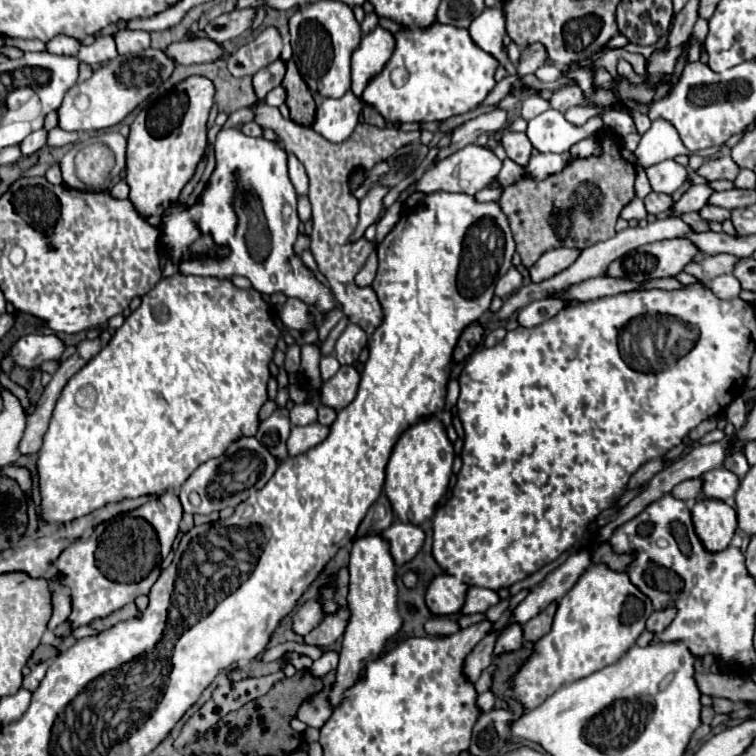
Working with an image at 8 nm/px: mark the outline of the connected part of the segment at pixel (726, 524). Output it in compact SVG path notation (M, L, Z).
M697 499L691 515L697 535L709 551L723 551L731 543L737 527L735 509L731 505L719 499Z

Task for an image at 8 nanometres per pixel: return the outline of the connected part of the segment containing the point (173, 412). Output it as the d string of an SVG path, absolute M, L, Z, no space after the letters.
M175 273L173 277L159 279L159 283L143 297L143 303L137 311L133 311L123 327L119 327L113 335L113 339L89 361L81 371L77 371L69 383L65 385L61 397L57 399L57 405L53 409L49 429L43 437L43 445L37 453L37 485L39 485L39 495L41 503L35 509L37 521L43 521L45 527L59 527L65 525L73 519L89 515L91 511L107 505L107 503L117 503L123 499L133 499L141 495L161 495L169 489L177 489L185 483L185 479L205 461L219 457L225 453L225 449L237 441L239 437L253 435L257 433L257 413L261 405L267 401L267 381L271 377L269 373L269 363L273 359L273 351L277 345L279 329L269 317L269 307L261 299L261 295L253 289L243 291L237 289L229 279L215 279L215 277L195 277L195 275L179 275Z

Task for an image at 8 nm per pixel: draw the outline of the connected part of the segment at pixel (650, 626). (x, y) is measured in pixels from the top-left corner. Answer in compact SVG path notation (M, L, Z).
M663 609L663 611L651 613L651 617L645 621L647 631L651 631L651 633L661 633L661 631L671 623L673 615L675 615L673 609Z

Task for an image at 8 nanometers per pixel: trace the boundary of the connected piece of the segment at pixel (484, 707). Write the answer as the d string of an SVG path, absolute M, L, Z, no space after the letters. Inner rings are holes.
M487 691L478 696L476 700L476 707L480 713L488 712L492 709L495 702L496 696L491 691Z

